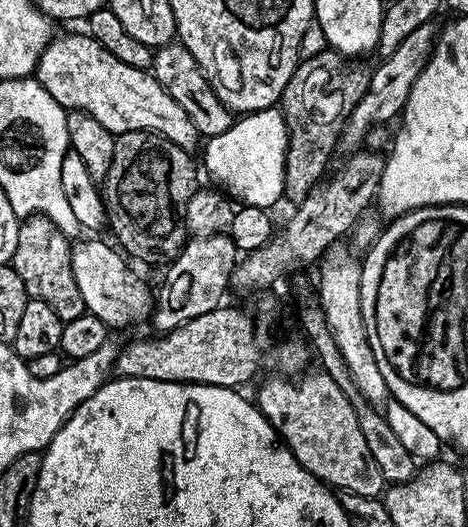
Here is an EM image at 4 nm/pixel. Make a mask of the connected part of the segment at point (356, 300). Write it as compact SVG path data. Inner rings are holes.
M341 248L330 249L320 262L321 297L319 296L319 304L326 315L327 327L332 331L335 343L339 345L339 352L347 363L347 369L351 373L355 387L362 392L370 404L381 407L390 400L390 395L387 383L383 379L383 371L379 371L379 363L375 363L375 351L371 351L367 327L363 323L361 261L353 258L354 254L348 248L347 250Z

